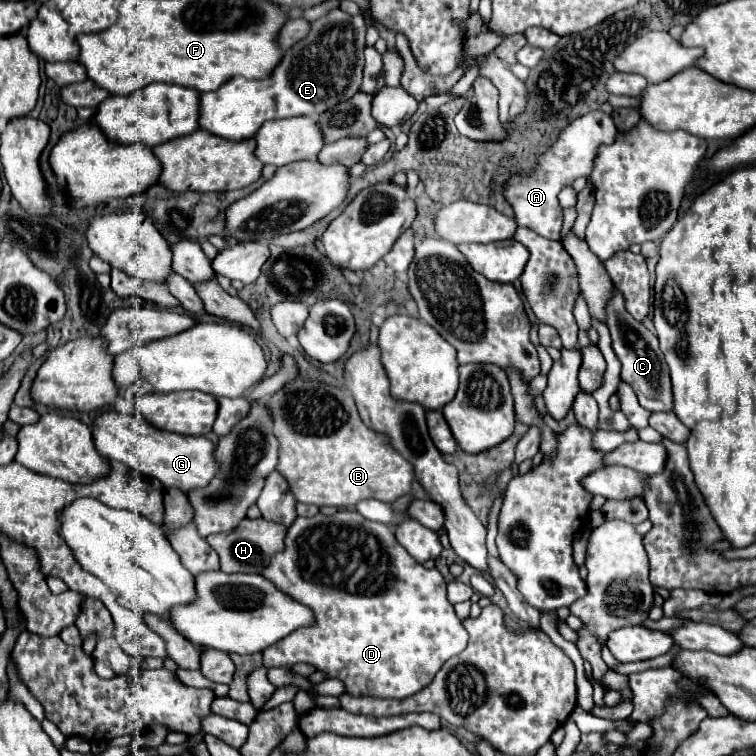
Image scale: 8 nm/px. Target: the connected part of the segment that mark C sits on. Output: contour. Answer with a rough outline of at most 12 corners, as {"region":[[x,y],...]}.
{"region":[[624,310],[606,326],[622,380],[650,412],[672,410],[670,370],[658,338]]}

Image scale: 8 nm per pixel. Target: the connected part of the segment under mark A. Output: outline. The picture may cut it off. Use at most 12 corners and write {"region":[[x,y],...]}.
{"region":[[600,110],[570,122],[540,170],[514,176],[504,196],[518,226],[560,240],[558,192],[590,176],[612,144]]}

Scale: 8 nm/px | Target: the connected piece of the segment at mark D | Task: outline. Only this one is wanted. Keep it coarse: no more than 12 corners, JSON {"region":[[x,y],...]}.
{"region":[[296,518],[260,572],[314,624],[262,650],[406,698],[464,650],[386,524]]}

